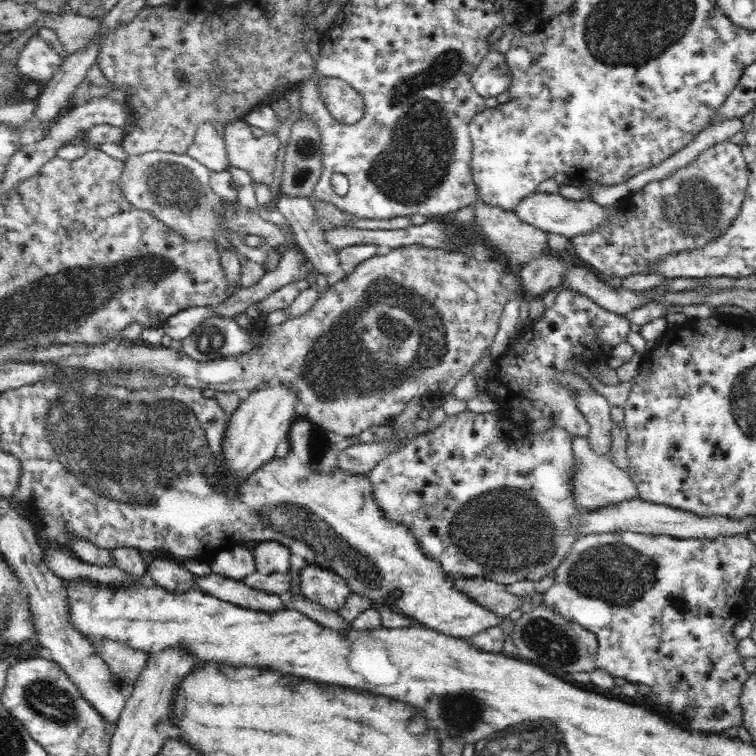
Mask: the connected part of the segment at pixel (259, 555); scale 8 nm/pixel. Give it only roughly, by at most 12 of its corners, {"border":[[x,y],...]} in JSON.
{"border":[[276,541],[253,550],[260,574],[290,571],[293,552]]}

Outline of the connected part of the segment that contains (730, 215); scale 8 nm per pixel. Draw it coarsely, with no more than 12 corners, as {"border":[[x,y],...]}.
{"border":[[716,144],[638,190],[624,220],[570,246],[600,275],[724,234],[743,204],[741,146]]}

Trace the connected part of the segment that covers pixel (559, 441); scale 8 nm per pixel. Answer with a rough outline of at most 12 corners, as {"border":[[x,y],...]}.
{"border":[[465,410],[370,475],[457,576],[545,578],[572,438]]}

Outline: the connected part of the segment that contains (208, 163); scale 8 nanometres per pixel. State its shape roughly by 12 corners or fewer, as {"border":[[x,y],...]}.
{"border":[[208,123],[186,154],[211,171],[230,167],[225,128]]}

